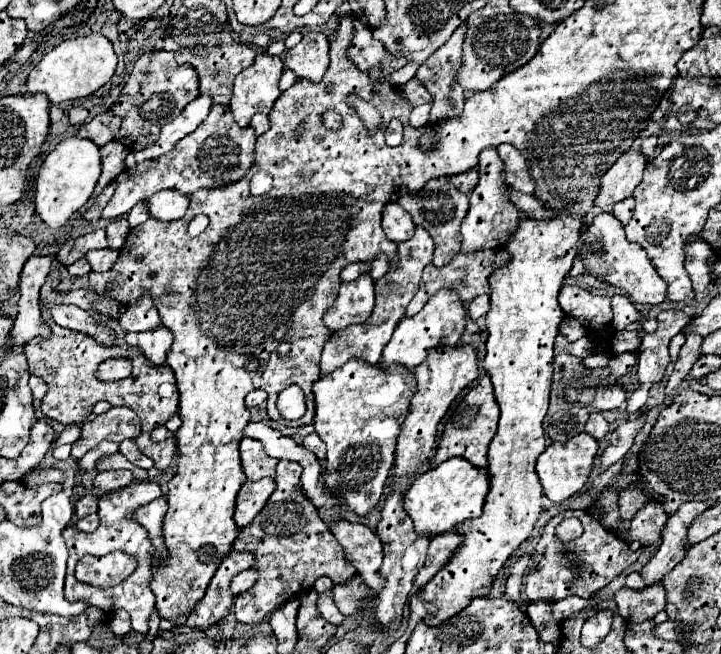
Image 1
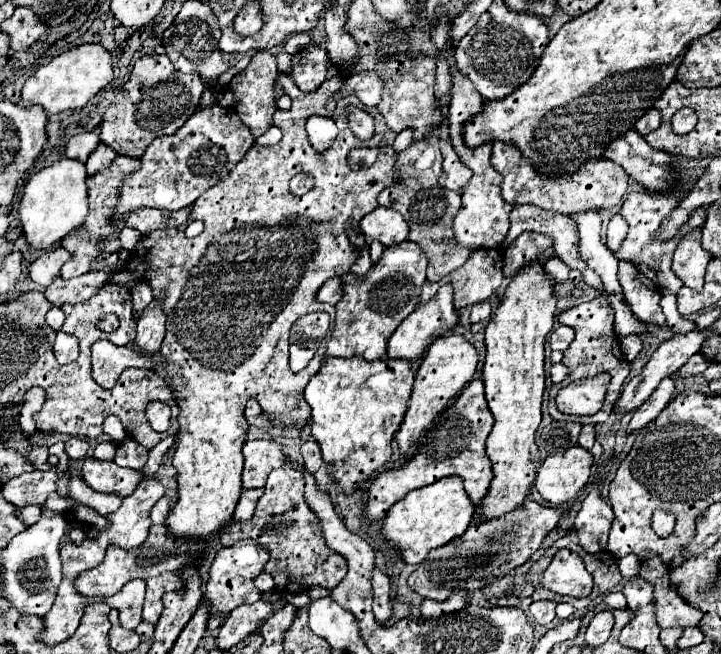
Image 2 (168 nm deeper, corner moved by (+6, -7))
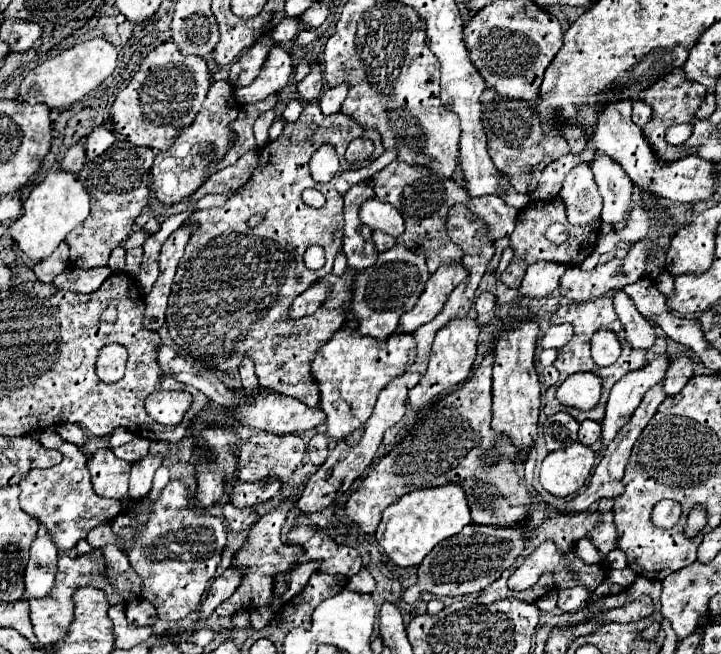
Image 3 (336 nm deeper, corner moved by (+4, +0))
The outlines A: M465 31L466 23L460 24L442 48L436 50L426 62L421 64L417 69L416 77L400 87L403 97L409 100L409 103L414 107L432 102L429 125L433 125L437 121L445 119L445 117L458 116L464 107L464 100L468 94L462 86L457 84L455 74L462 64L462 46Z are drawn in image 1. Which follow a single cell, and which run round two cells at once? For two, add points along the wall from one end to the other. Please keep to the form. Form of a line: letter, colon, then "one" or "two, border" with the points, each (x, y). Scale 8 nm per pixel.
A: two, border (416, 76), (432, 98), (432, 101)

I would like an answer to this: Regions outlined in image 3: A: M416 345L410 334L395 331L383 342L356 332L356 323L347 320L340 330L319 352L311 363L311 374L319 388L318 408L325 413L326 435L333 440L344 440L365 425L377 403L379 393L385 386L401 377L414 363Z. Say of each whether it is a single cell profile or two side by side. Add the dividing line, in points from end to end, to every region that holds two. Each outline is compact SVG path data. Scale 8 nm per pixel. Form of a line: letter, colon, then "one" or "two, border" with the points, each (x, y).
A: one

